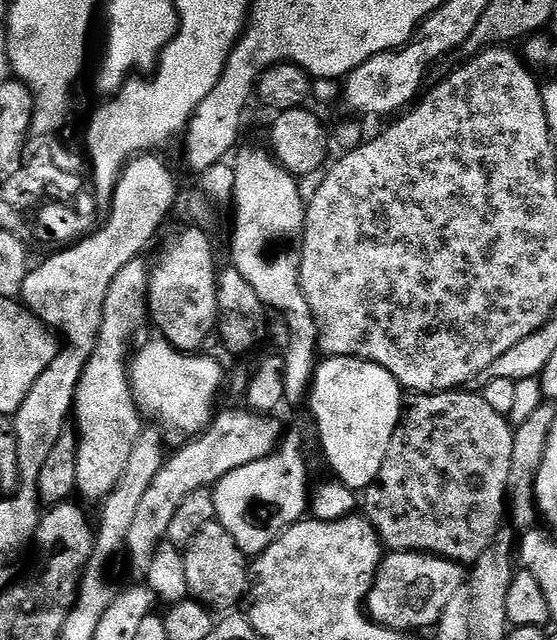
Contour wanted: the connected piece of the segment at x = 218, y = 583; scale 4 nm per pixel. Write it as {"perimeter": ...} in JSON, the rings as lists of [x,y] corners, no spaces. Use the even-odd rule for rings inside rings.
{"perimeter":[[[219,521],[206,523],[198,539],[194,539],[183,550],[186,563],[186,583],[191,600],[201,601],[208,609],[232,611],[236,604],[245,600],[250,584],[250,561],[234,543],[234,535],[226,531]]]}

